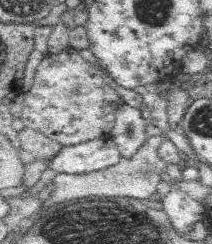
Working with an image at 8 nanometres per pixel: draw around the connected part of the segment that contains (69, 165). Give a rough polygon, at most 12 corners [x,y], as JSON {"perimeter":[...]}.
{"perimeter":[[111,139],[61,150],[47,165],[82,176],[120,162]]}

